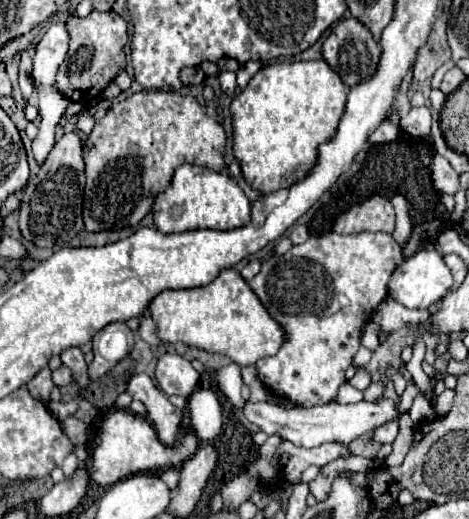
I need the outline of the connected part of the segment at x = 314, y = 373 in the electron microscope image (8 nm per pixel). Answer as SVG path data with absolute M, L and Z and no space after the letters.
M362 232L362 234L336 234L310 236L304 244L292 246L284 256L270 258L262 264L262 270L248 282L254 294L262 300L272 318L286 328L286 342L280 352L256 362L258 378L274 394L290 398L298 406L328 404L336 398L338 388L346 382L344 372L352 364L358 346L360 330L370 320L374 308L388 296L388 280L402 264L402 246L386 232Z

